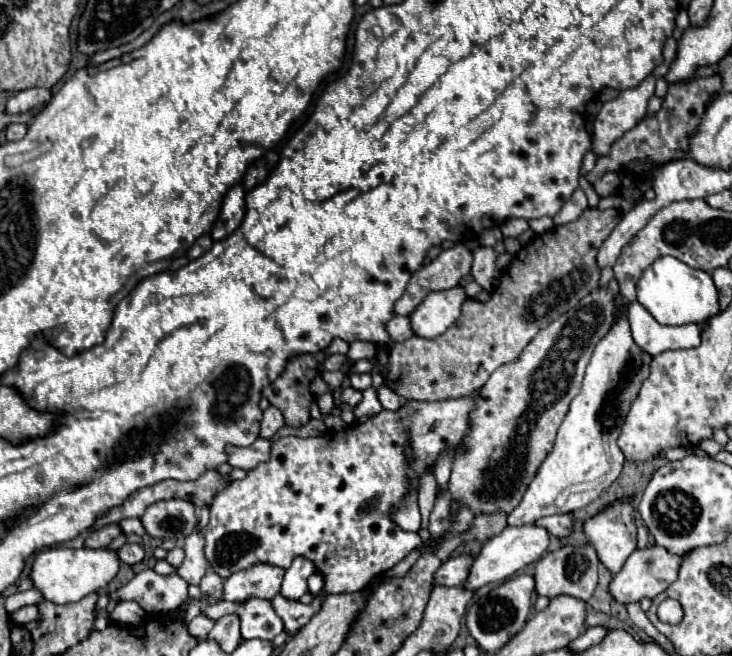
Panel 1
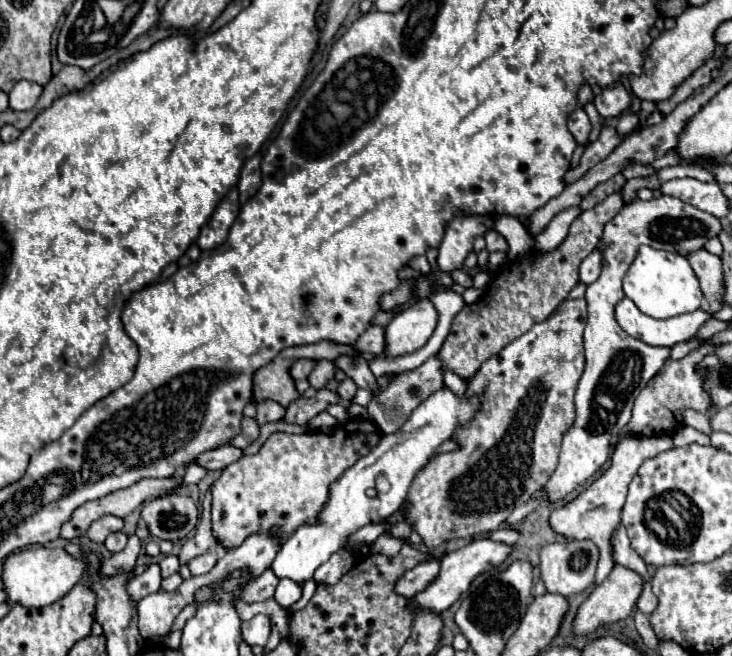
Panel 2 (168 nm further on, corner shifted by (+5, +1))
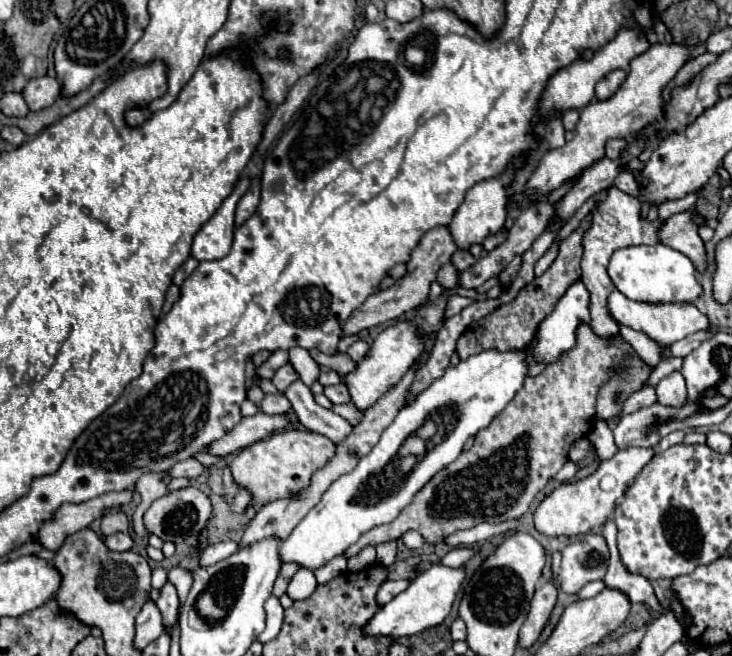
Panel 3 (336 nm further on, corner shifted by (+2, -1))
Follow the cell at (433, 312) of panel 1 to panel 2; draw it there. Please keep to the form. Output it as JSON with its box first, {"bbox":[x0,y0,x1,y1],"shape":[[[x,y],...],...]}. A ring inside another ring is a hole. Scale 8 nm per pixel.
{"bbox":[385,299,439,357],"shape":[[[429,299],[405,305],[385,329],[385,357],[401,357],[421,349],[437,325],[439,313]]]}

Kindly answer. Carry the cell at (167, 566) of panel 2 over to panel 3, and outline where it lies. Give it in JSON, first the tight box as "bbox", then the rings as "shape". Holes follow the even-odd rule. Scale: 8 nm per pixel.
{"bbox":[156,581,178,631],"shape":[[[166,581],[164,587],[160,589],[160,597],[158,597],[156,605],[164,615],[166,629],[170,631],[170,627],[174,625],[174,621],[178,617],[178,595],[176,595],[176,587],[170,581]]]}

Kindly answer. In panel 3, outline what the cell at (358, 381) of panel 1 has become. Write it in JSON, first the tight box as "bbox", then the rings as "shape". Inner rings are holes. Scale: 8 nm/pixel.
{"bbox":[324,381,350,403],"shape":[[[342,381],[340,385],[324,387],[324,395],[326,395],[332,403],[350,403],[350,393],[348,393],[348,387],[346,387],[344,381]]]}

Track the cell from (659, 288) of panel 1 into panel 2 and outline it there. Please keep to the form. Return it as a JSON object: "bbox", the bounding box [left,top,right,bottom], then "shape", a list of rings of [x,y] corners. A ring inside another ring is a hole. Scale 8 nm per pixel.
{"bbox":[623,245,701,319],"shape":[[[641,245],[631,267],[623,277],[623,291],[625,295],[647,315],[655,319],[667,319],[675,315],[683,315],[701,307],[701,287],[695,271],[691,269],[689,261],[671,251],[657,251],[649,245]]]}

